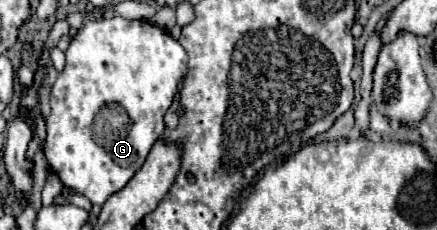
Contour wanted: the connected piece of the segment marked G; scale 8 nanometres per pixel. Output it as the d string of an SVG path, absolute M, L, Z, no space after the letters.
M90 18L82 28L80 32L72 38L68 50L66 50L66 66L64 70L58 74L54 86L52 86L52 92L50 92L50 106L52 106L52 112L50 112L50 118L46 122L46 128L48 128L48 136L46 136L46 158L48 158L48 164L52 168L54 174L58 174L58 178L64 182L66 188L72 188L74 192L78 194L84 194L86 198L90 198L92 204L98 204L102 206L112 194L120 192L128 182L130 178L142 168L150 148L154 146L154 142L164 134L164 114L166 110L172 106L172 100L178 92L178 86L186 74L186 66L188 66L188 54L186 50L180 46L178 40L174 40L166 30L158 28L158 26L150 26L148 22L142 22L142 20L126 20L126 18L112 18L112 20L104 20L104 18Z

